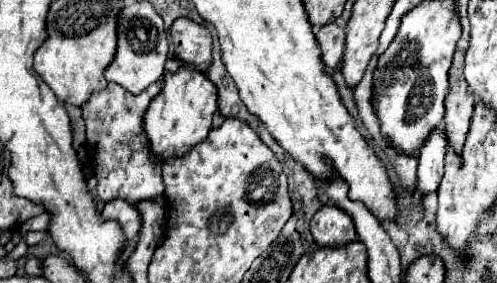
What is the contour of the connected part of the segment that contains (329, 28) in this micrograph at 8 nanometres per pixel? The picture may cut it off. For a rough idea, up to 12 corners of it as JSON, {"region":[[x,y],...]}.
{"region":[[328,23],[316,31],[326,67],[338,69],[344,29]]}

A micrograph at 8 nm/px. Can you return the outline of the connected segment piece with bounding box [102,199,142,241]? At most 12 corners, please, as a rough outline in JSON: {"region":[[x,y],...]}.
{"region":[[114,199],[102,217],[118,221],[128,241],[142,227],[136,205]]}

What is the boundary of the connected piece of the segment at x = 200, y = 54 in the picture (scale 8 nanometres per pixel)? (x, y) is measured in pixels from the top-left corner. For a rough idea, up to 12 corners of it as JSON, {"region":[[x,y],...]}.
{"region":[[180,17],[172,25],[176,57],[204,69],[212,63],[212,35]]}

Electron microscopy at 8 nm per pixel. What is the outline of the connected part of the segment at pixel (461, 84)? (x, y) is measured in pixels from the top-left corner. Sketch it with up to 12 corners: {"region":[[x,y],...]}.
{"region":[[464,49],[450,67],[444,127],[456,153],[462,151],[474,99],[462,75]]}

